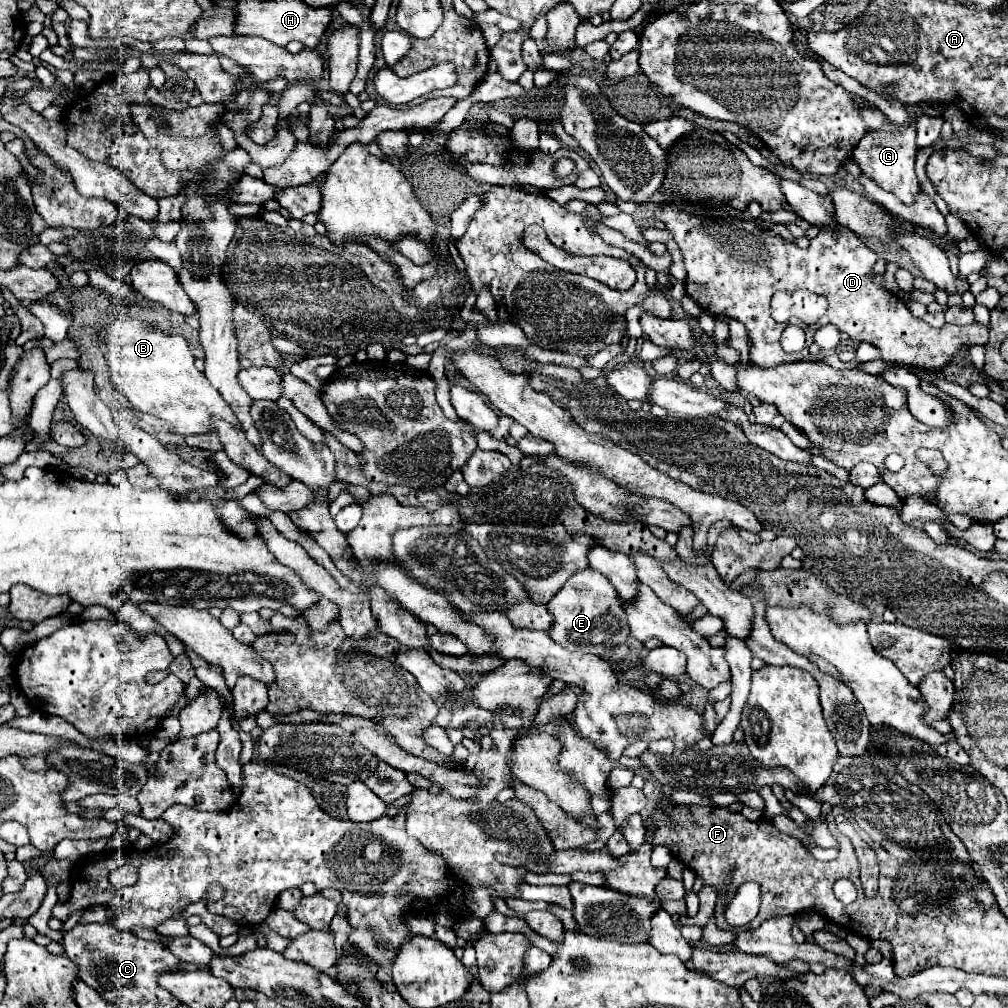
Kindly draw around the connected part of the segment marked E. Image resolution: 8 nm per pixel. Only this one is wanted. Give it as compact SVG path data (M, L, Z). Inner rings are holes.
M593 569L577 571L551 599L547 609L553 615L553 625L547 631L549 637L571 651L597 653L597 647L603 649L619 645L629 637L629 627L625 627L625 611L619 603L617 591L605 579L605 575Z

